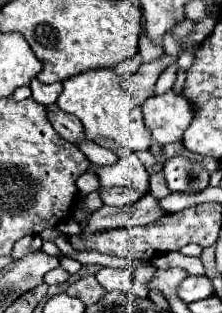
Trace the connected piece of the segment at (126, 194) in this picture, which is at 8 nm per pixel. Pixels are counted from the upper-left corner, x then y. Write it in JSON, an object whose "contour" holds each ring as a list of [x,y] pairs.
{"contour":[[[111,187],[101,191],[101,199],[105,205],[113,205],[113,207],[127,207],[137,203],[143,197],[141,191],[135,191],[131,187]]]}

